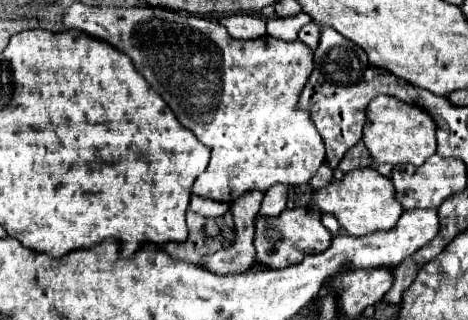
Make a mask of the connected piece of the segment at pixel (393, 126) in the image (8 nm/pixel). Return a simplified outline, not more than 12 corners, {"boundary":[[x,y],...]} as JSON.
{"boundary":[[380,95],[362,141],[376,163],[422,165],[436,125],[420,105]]}

